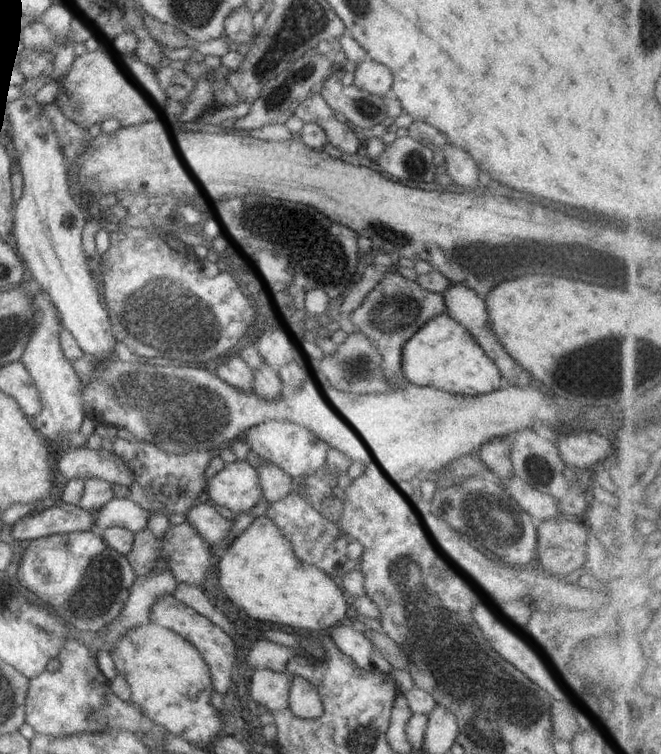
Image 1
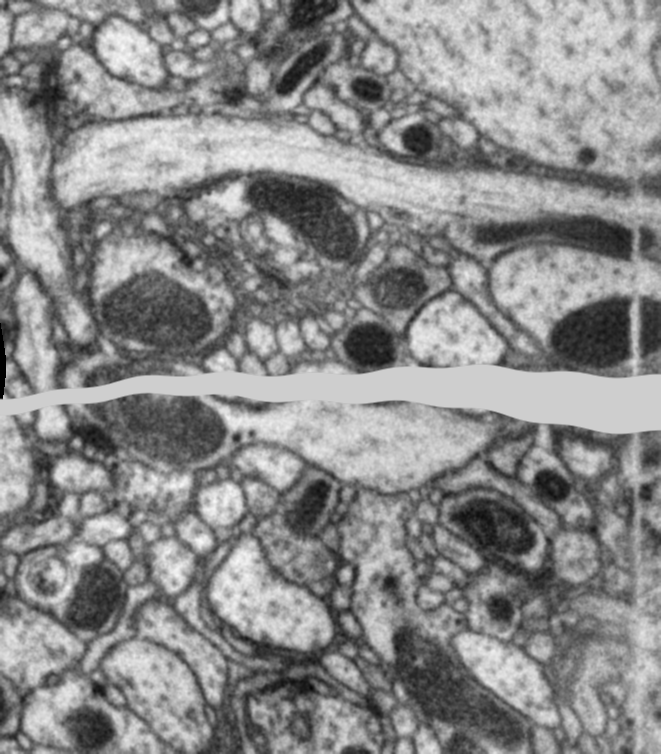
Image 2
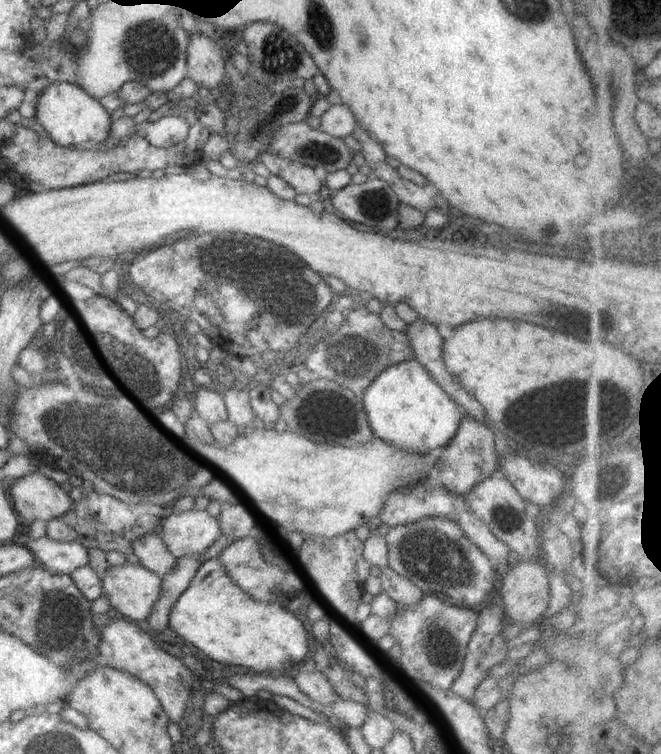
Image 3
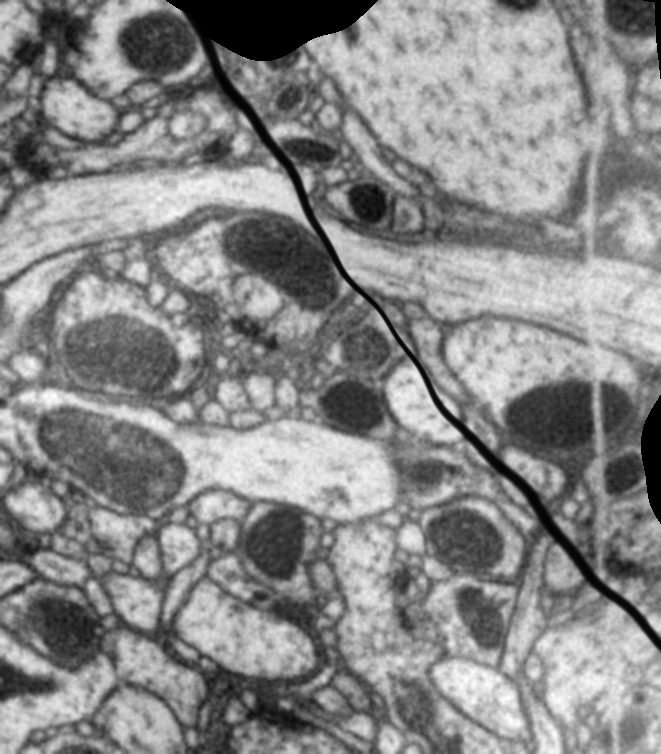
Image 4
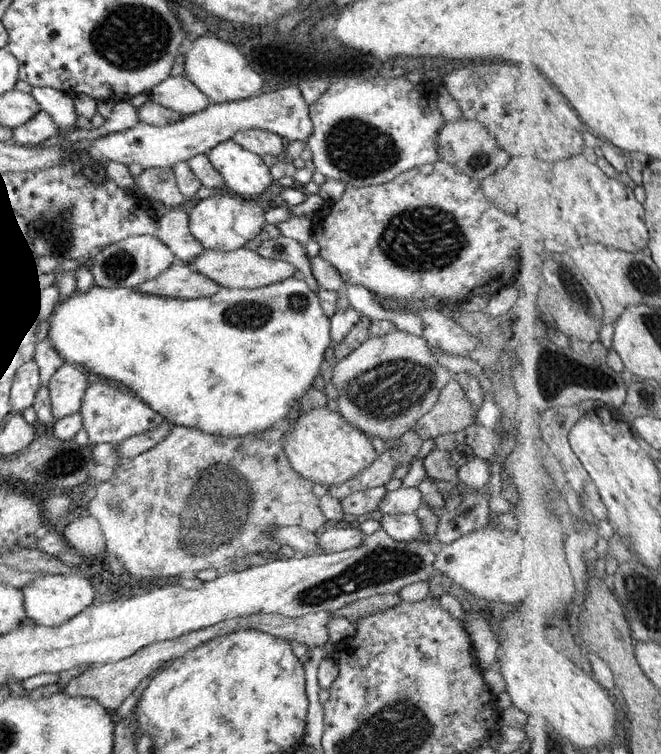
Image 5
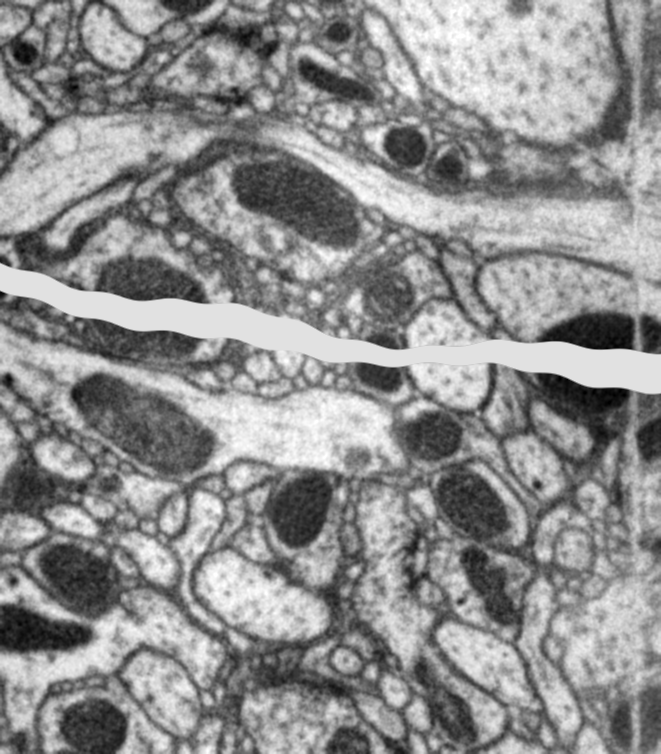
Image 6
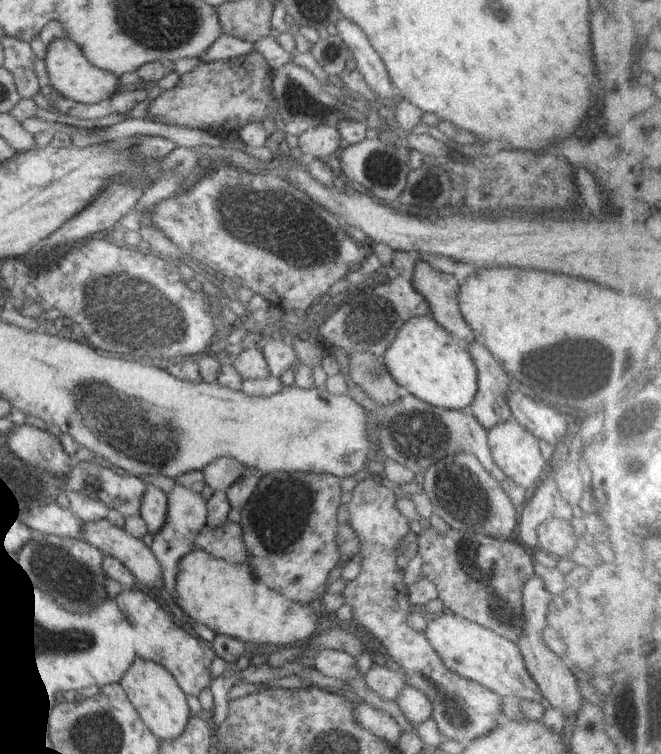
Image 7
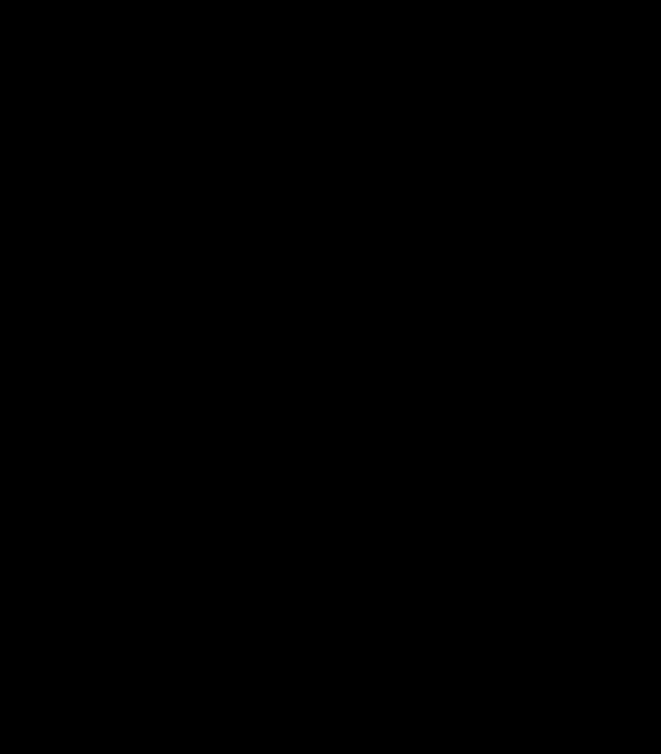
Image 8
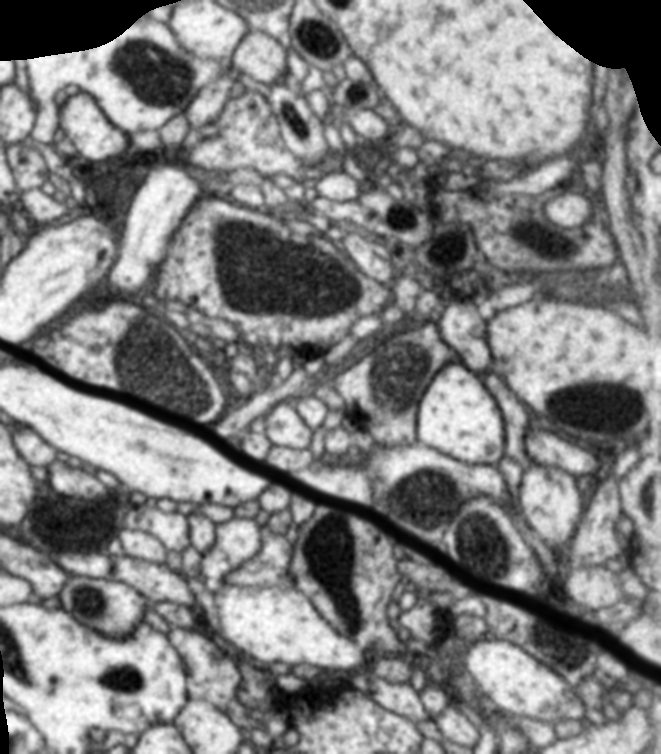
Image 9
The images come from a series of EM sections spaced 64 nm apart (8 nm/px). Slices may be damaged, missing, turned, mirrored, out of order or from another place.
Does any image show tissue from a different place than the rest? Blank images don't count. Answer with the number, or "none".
5

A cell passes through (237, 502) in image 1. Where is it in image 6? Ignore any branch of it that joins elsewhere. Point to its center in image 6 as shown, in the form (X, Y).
(207, 512)

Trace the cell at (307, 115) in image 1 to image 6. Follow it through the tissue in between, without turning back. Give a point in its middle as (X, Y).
(338, 115)

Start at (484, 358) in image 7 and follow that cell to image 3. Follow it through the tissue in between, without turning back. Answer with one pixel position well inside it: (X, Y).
(470, 458)

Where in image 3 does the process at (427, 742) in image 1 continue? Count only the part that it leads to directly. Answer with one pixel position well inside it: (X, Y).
(400, 751)

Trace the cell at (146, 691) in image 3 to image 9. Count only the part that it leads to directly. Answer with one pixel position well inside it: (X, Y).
(213, 739)

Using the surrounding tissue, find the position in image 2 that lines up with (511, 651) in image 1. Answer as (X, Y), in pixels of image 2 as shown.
(494, 680)

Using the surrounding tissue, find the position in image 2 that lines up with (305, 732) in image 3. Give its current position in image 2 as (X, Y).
(336, 714)

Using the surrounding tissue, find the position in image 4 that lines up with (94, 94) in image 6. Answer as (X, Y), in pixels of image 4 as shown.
(56, 159)

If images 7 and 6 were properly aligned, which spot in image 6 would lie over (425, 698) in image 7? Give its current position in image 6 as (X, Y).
(426, 701)

